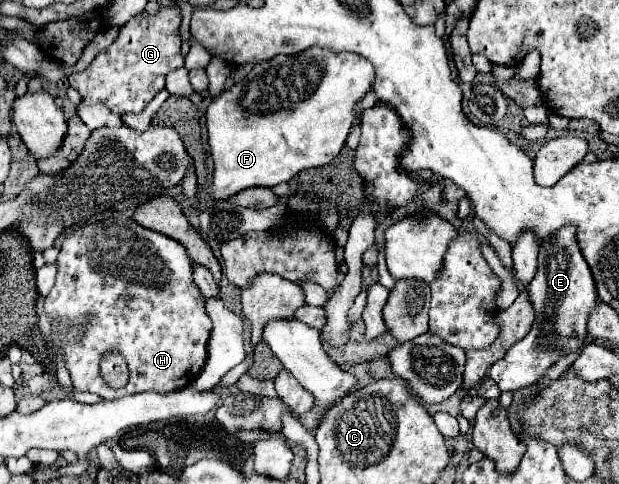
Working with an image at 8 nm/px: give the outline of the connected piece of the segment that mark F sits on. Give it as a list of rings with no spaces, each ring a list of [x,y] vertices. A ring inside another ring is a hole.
[[[306,49],[298,55],[276,55],[270,61],[262,61],[258,65],[254,65],[254,69],[246,75],[246,79],[242,83],[236,83],[232,89],[224,91],[220,97],[216,97],[208,111],[206,111],[206,127],[208,127],[208,145],[212,151],[212,161],[214,161],[214,177],[212,177],[212,185],[208,189],[208,199],[228,199],[248,187],[276,187],[280,183],[286,183],[290,179],[294,179],[302,169],[310,169],[310,167],[320,167],[330,163],[342,149],[350,127],[356,123],[354,117],[354,105],[356,101],[360,101],[372,85],[374,79],[374,67],[364,61],[364,57],[356,55],[356,53],[332,53],[328,49]]]

